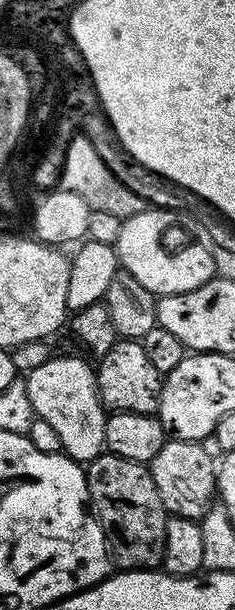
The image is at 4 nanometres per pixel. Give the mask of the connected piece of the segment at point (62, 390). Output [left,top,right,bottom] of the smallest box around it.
[23,357,106,463]

